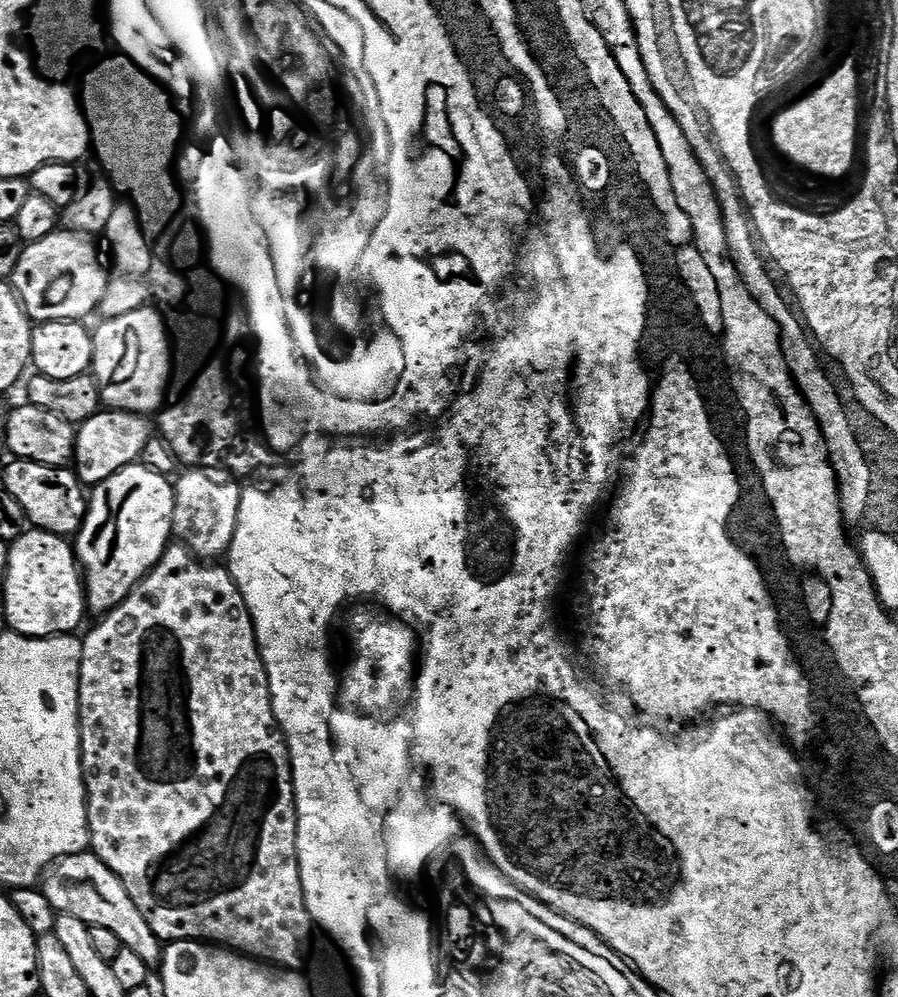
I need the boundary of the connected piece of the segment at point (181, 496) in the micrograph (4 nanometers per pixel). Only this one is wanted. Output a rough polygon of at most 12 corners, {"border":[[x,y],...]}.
{"border":[[221,467],[175,477],[173,537],[205,562],[238,526],[241,481]]}

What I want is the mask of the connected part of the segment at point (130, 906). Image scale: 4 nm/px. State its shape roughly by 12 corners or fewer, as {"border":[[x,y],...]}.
{"border":[[91,850],[57,860],[42,891],[59,915],[118,934],[159,965],[162,942]]}

